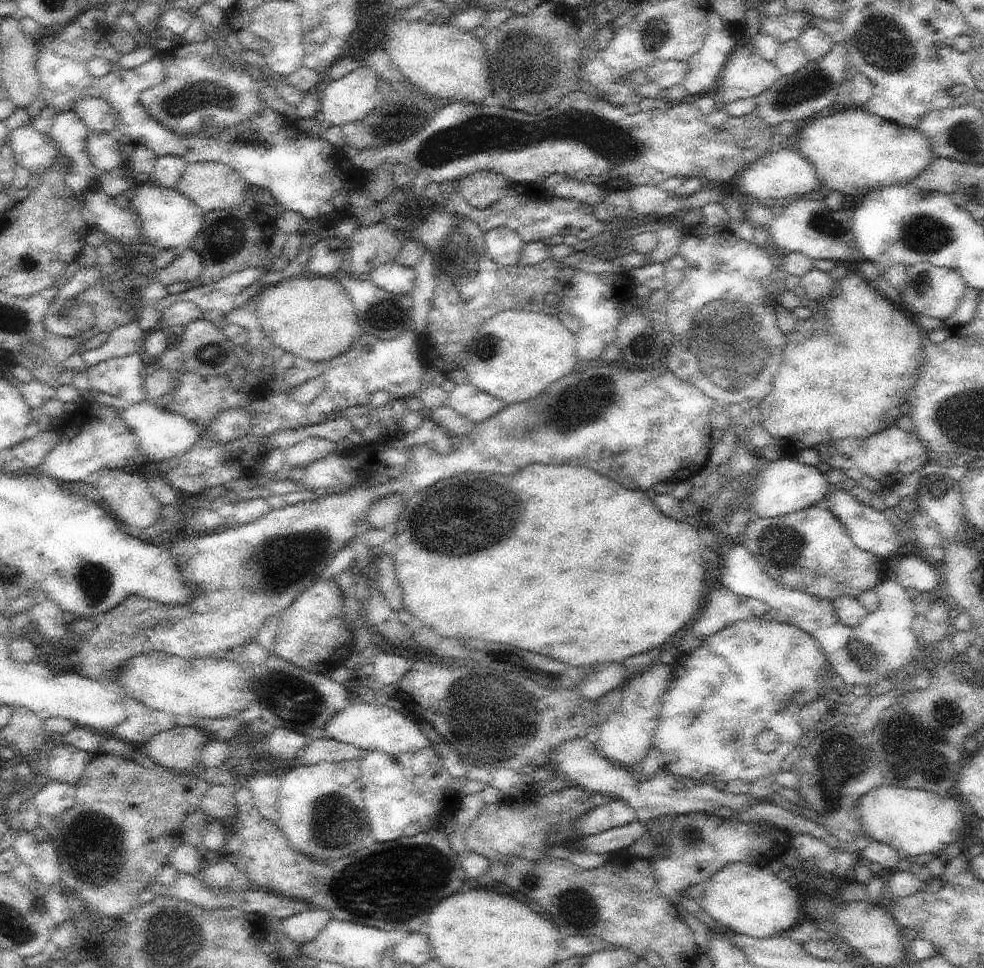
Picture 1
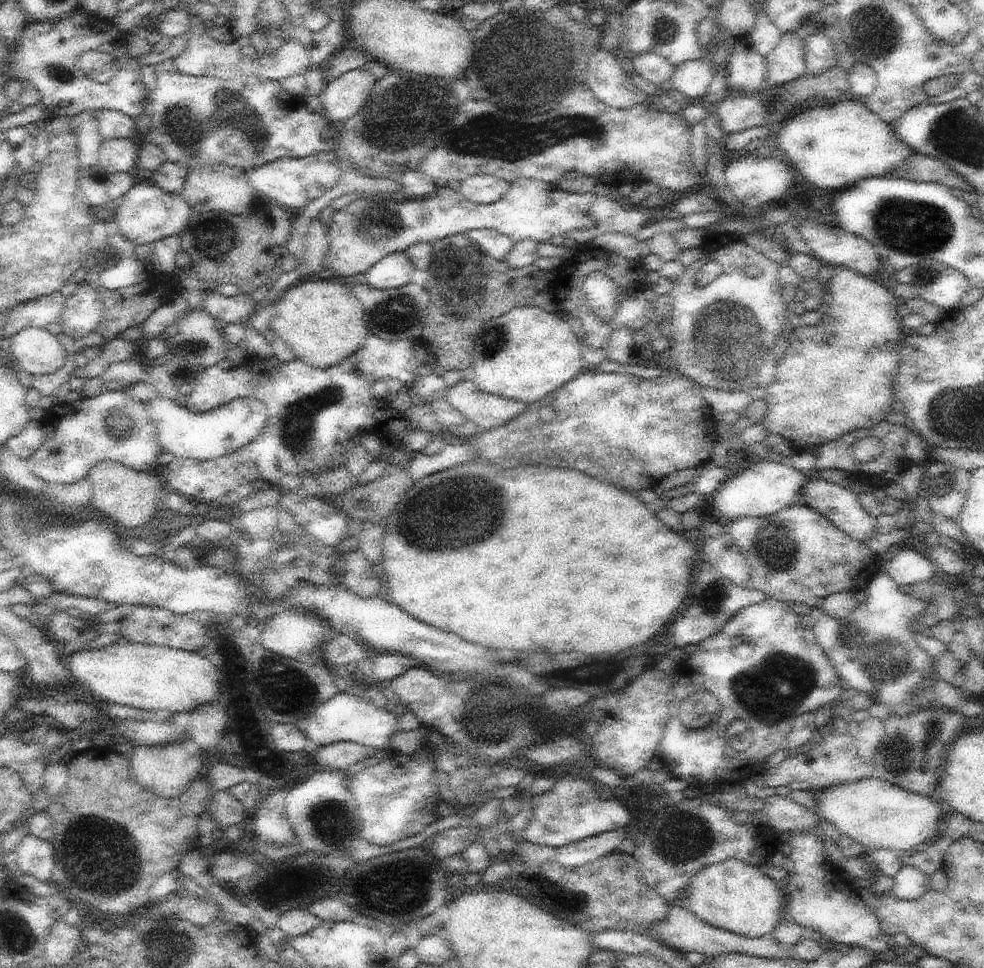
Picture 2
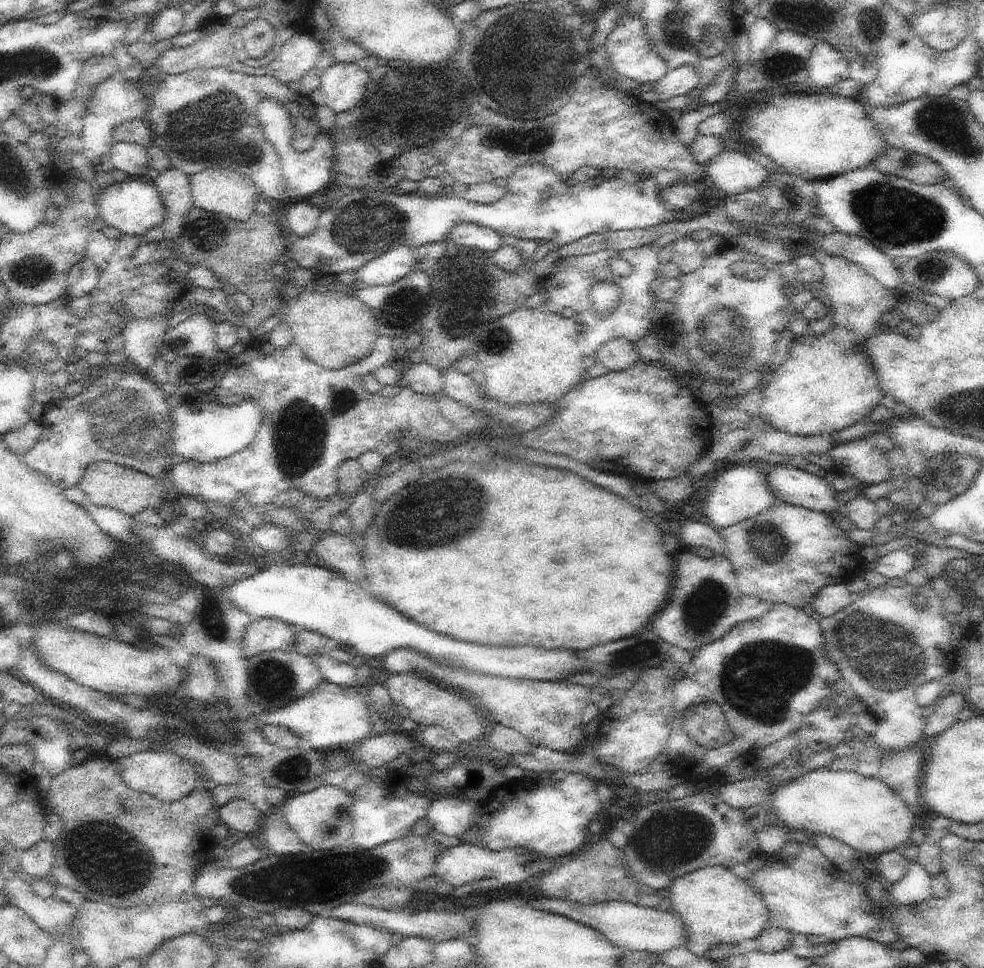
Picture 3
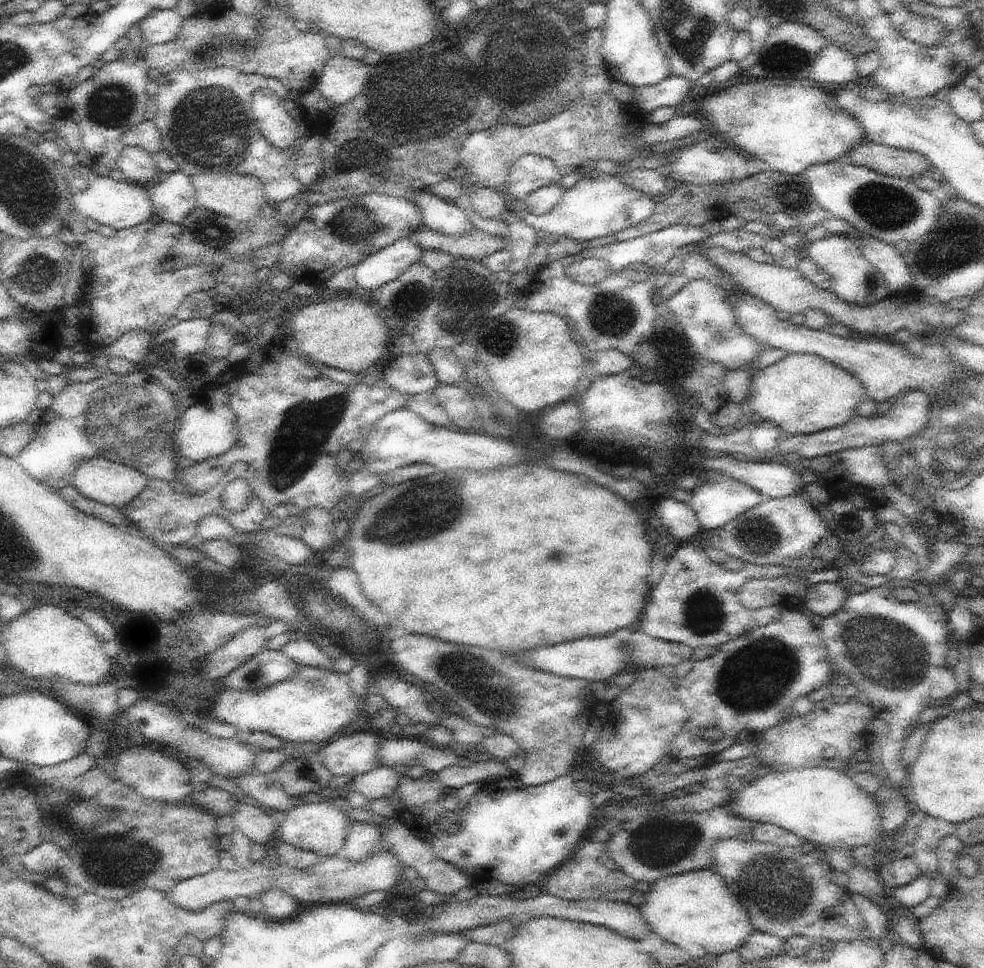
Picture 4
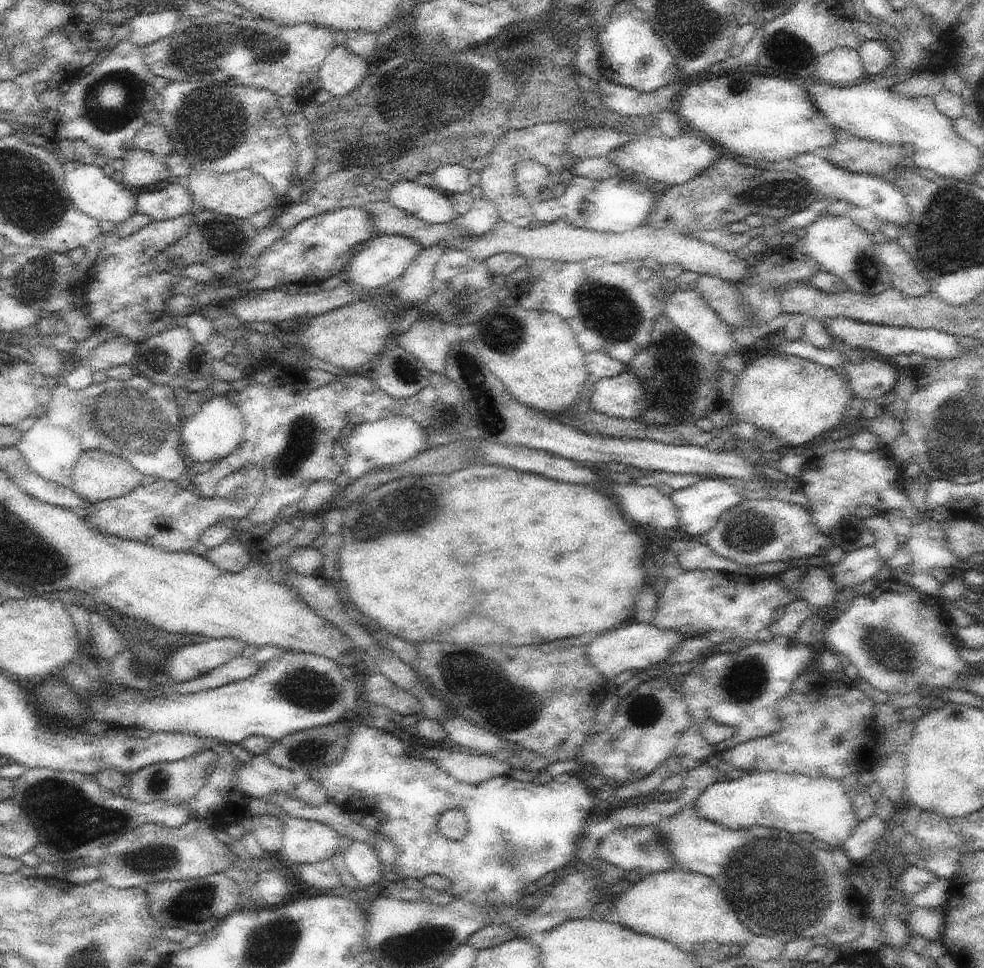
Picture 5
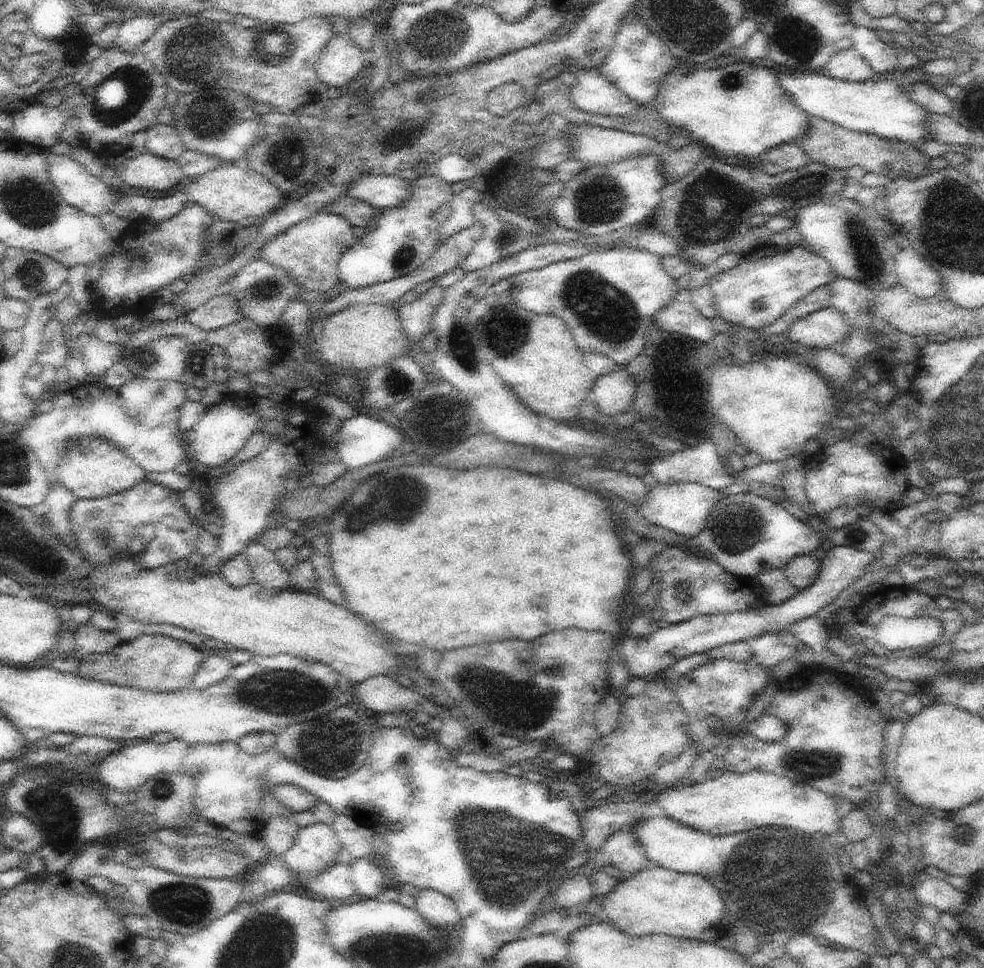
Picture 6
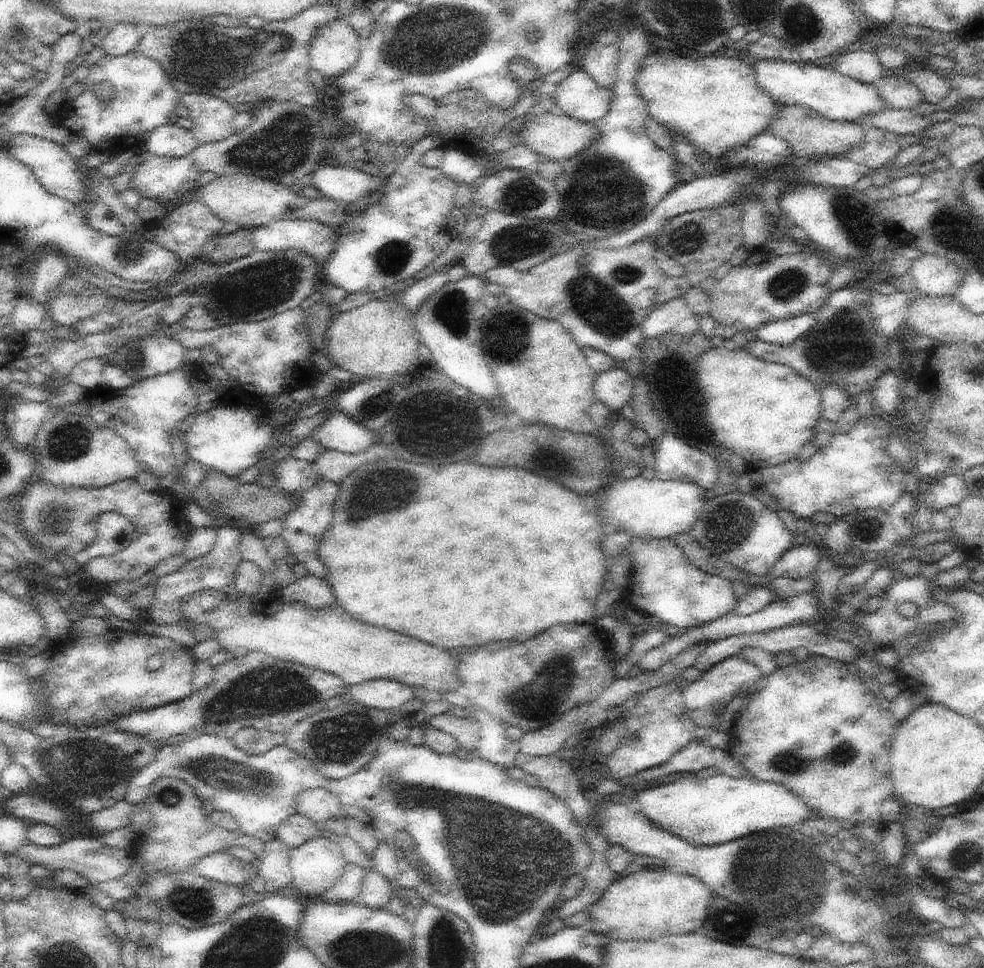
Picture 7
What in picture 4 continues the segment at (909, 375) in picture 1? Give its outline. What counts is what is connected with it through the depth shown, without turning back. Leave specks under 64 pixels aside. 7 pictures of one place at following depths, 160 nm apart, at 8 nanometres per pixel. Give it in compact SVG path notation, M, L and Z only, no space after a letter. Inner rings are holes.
M851 233L830 235L811 245L804 245L802 252L830 276L831 292L842 298L842 302L848 302L850 306L872 306L889 296L891 293L882 274L860 254L859 238L854 238ZM790 353L780 362L764 368L753 370L755 381L750 386L752 410L762 417L765 424L775 425L790 435L808 435L840 427L856 414L860 402L868 398L865 384L862 384L852 372L813 353Z

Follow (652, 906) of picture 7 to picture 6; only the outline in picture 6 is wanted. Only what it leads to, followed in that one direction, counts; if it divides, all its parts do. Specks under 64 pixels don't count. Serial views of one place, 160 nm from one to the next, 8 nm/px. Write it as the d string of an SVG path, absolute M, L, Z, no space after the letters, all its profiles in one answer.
M651 863L628 880L618 883L602 901L599 917L618 926L629 936L662 934L701 940L706 930L718 926L726 916L726 906L712 882L695 873L680 873Z

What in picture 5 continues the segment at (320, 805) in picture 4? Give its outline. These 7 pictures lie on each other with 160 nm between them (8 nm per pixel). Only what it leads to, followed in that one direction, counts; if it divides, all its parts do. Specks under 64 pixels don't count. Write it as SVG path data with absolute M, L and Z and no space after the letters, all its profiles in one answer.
M301 817L283 818L280 859L286 865L319 864L338 852L340 836L328 824Z

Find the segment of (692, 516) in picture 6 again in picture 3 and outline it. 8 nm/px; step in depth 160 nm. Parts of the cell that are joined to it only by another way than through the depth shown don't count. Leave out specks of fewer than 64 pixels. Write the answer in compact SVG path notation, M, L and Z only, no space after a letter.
M752 462L738 464L732 468L726 468L712 476L712 483L704 492L706 498L702 498L703 514L708 517L711 525L718 531L730 525L738 524L748 517L752 518L772 506L776 498L765 476L766 463Z

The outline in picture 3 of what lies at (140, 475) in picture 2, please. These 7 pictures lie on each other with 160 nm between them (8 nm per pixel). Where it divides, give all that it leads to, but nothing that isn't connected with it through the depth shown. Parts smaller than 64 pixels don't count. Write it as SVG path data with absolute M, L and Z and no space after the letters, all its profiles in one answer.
M92 461L86 467L78 485L89 496L91 506L111 507L128 516L142 513L150 499L157 494L154 492L154 477L112 461Z

